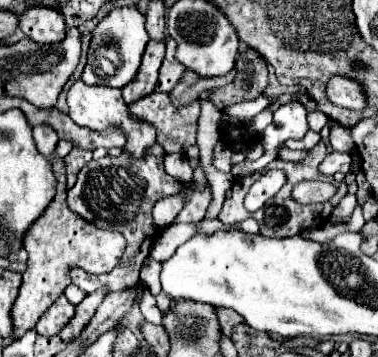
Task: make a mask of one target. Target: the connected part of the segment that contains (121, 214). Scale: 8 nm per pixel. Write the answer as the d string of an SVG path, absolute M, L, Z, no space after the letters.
M122 152L118 158L106 156L102 160L92 160L90 164L86 164L86 168L82 168L82 172L78 174L74 188L68 190L70 208L74 212L78 212L84 220L90 220L92 224L96 224L98 228L118 230L120 234L124 234L128 246L126 246L126 252L124 252L120 264L112 272L96 276L96 274L84 272L82 268L76 268L76 270L72 270L72 284L82 288L86 294L90 294L102 286L108 286L110 292L136 286L138 272L140 272L142 264L148 260L150 244L154 240L152 208L160 198L176 194L180 190L186 190L186 204L184 204L182 212L178 214L176 222L202 220L208 210L208 204L212 202L212 186L206 184L206 188L202 188L202 190L186 188L184 184L174 180L164 170L162 158L146 156L146 160L142 160L142 164L130 164L130 160L126 160L126 152Z

